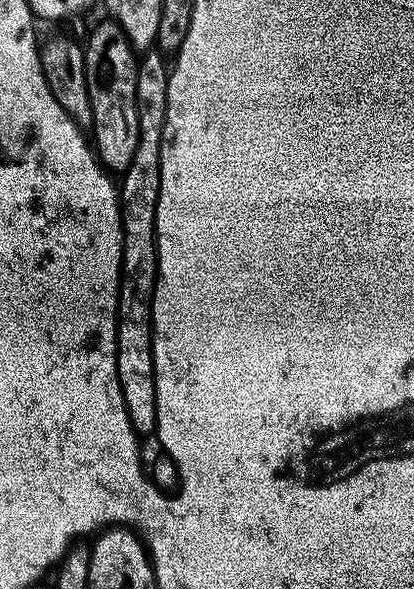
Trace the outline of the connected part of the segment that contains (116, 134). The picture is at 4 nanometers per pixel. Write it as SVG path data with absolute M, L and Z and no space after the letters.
M104 18L104 23L99 23L91 31L87 43L83 47L85 57L85 81L87 92L91 102L90 126L95 127L95 139L93 135L93 147L97 152L97 158L108 172L122 173L129 169L129 161L133 161L133 153L137 153L137 141L139 140L139 126L137 125L137 52L131 46L129 37L123 31L121 25L114 19Z

